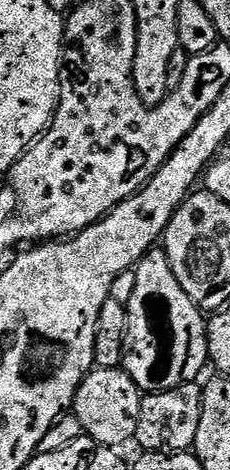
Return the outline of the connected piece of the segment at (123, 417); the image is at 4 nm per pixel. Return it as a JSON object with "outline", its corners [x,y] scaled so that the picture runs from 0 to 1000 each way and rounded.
{"outline":[[[409,783],[378,796],[326,843],[317,877],[352,891],[352,909],[374,928],[400,930],[422,943],[522,951],[583,932],[596,900],[613,883],[613,857],[626,849],[622,830],[578,815],[557,794],[513,785]]]}

